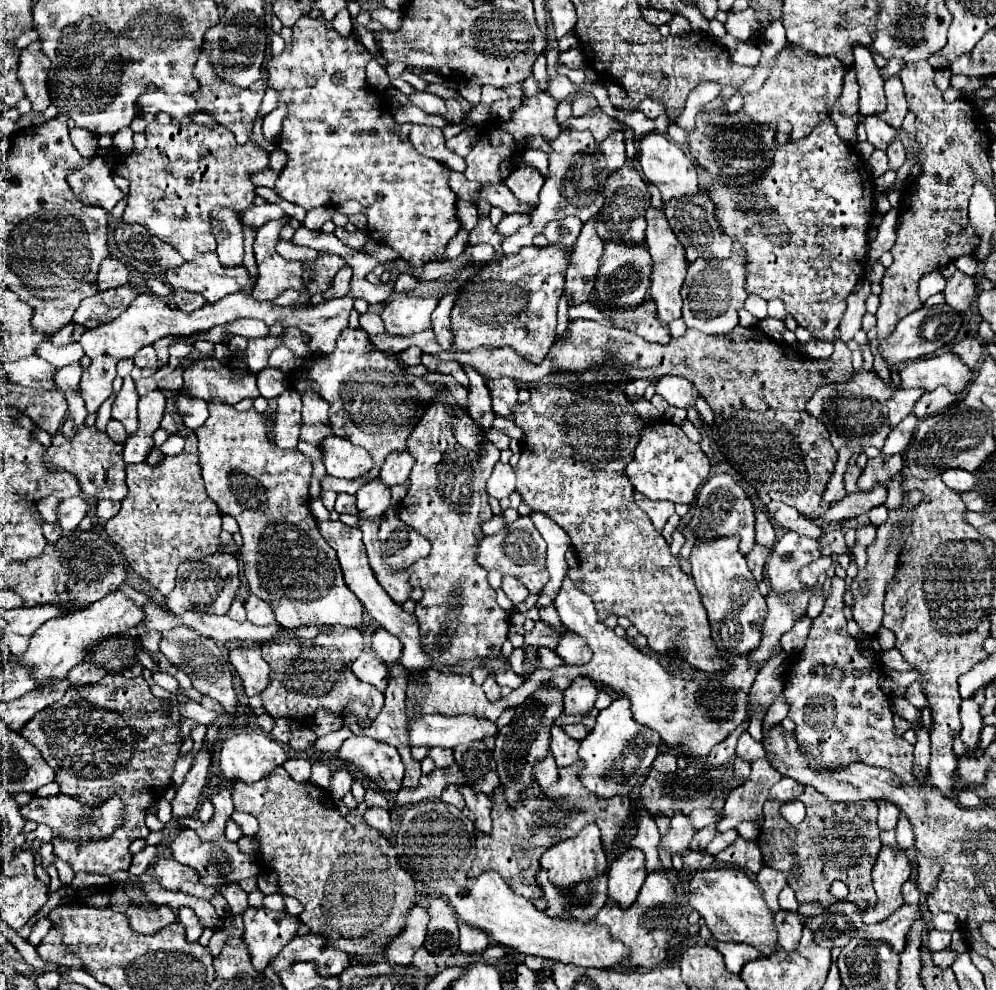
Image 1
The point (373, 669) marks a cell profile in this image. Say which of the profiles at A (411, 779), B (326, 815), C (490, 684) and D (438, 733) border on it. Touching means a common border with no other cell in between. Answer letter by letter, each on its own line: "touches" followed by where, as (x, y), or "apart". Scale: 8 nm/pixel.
A: touches (388, 678)
B: apart
C: apart
D: apart

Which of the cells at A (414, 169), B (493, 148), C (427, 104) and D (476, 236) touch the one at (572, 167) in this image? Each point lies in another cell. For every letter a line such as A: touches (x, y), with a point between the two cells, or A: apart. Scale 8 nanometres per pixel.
A: apart
B: touches (554, 137)
C: apart
D: touches (501, 245)

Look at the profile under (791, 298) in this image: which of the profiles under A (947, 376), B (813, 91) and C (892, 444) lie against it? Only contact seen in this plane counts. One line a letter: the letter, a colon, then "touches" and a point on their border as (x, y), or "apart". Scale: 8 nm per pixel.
A: apart
B: touches (810, 132)
C: apart

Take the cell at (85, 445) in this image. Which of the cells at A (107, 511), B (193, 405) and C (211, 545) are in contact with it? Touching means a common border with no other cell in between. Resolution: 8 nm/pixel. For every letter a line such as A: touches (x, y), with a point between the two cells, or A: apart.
A: touches (109, 500)
B: apart
C: touches (125, 482)

